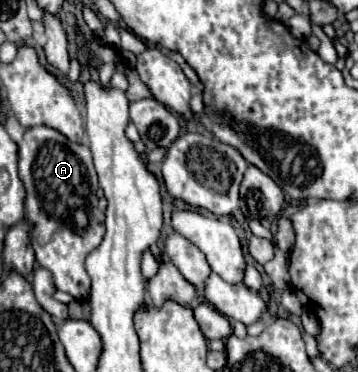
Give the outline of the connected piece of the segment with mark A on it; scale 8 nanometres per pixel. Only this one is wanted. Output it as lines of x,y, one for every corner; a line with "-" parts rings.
38,125
32,129
26,129
24,141
18,149
18,173
26,189
26,201
24,201
24,217
34,225
32,231
32,247
36,251
36,261
48,269
54,277
54,285
58,291
66,291
74,295
80,303
88,301
90,297
90,279
84,269
84,259
88,253
92,253
104,235
104,211
98,209
96,189
98,189
98,177
92,163
92,155
86,143
70,143
62,133

